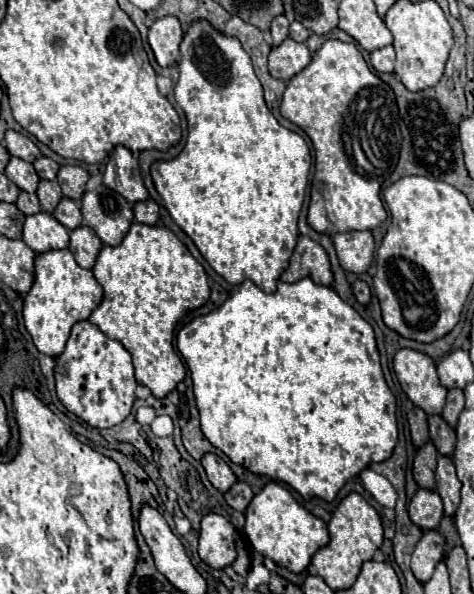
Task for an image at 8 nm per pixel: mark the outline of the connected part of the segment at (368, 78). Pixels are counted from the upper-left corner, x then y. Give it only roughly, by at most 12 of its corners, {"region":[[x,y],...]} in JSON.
{"region":[[328,39],[282,95],[316,153],[307,222],[386,219],[398,163],[390,85]]}

